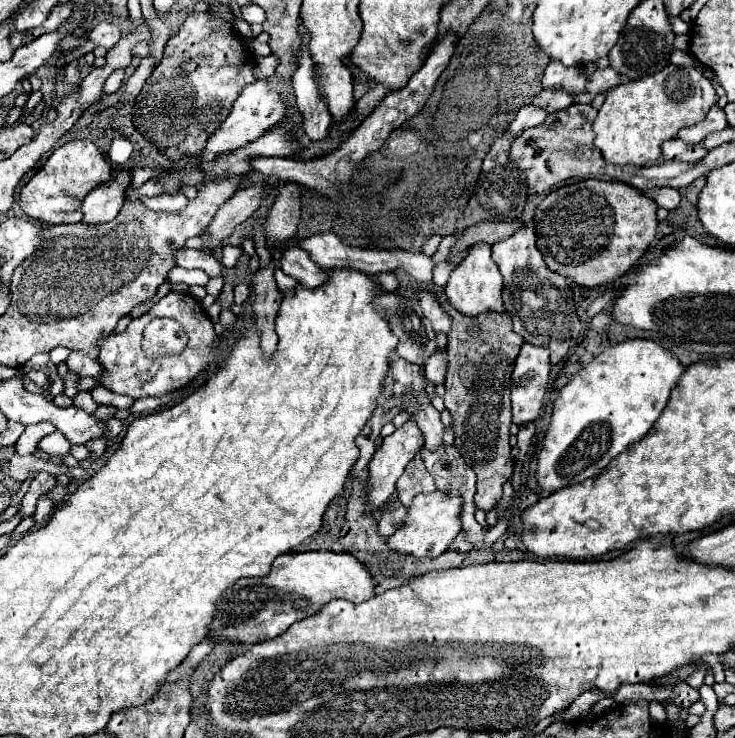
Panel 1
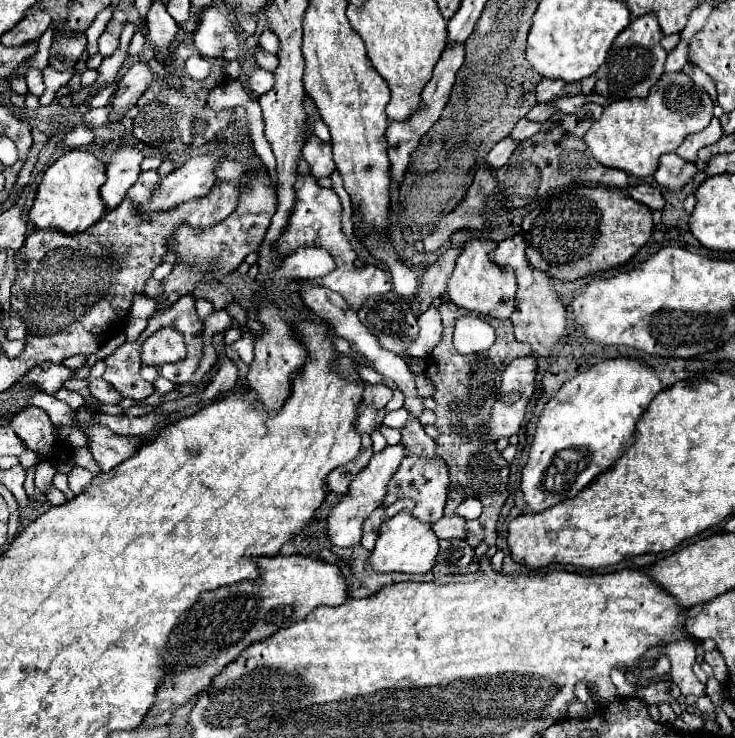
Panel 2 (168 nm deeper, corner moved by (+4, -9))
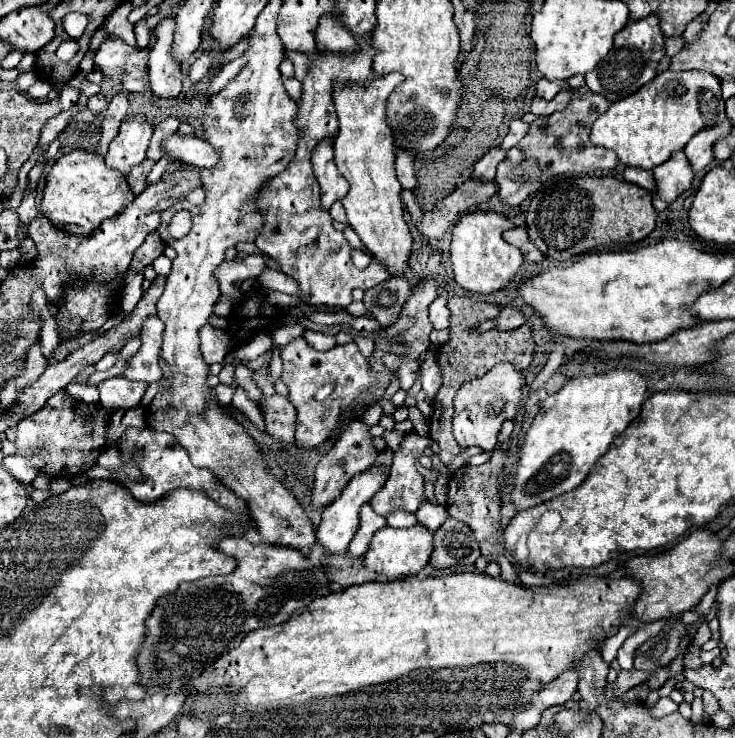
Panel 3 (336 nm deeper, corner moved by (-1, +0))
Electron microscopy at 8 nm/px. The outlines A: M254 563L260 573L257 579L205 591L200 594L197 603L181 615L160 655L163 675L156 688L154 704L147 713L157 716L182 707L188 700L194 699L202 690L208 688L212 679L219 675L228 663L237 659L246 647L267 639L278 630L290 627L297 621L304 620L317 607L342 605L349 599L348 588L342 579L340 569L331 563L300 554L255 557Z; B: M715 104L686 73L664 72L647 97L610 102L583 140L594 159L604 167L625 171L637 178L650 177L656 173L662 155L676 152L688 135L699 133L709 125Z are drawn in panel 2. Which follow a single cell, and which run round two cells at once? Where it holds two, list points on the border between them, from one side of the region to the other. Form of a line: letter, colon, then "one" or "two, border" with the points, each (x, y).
A: one
B: one

